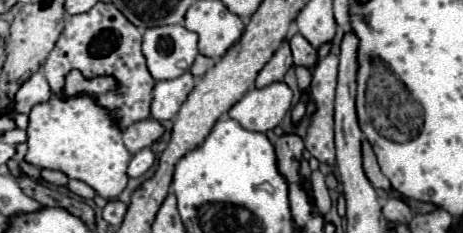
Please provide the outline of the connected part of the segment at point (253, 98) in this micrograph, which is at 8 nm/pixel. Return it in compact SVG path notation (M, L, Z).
M285 81L271 83L261 89L251 89L229 109L229 117L239 121L249 131L269 131L279 125L291 109L293 91Z

